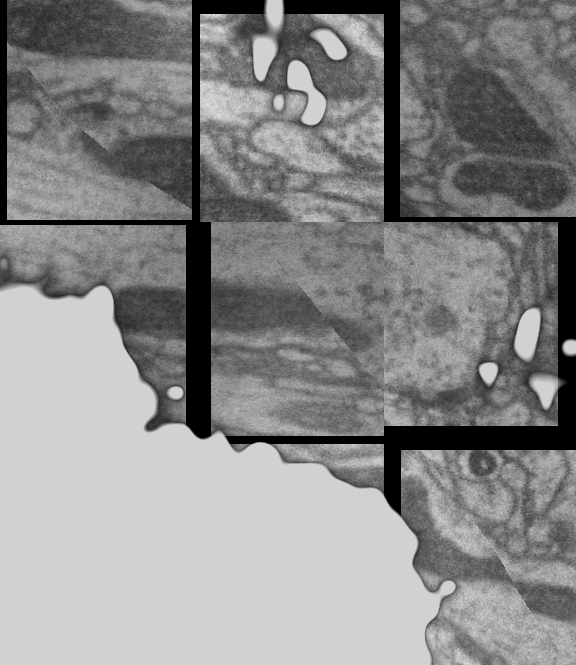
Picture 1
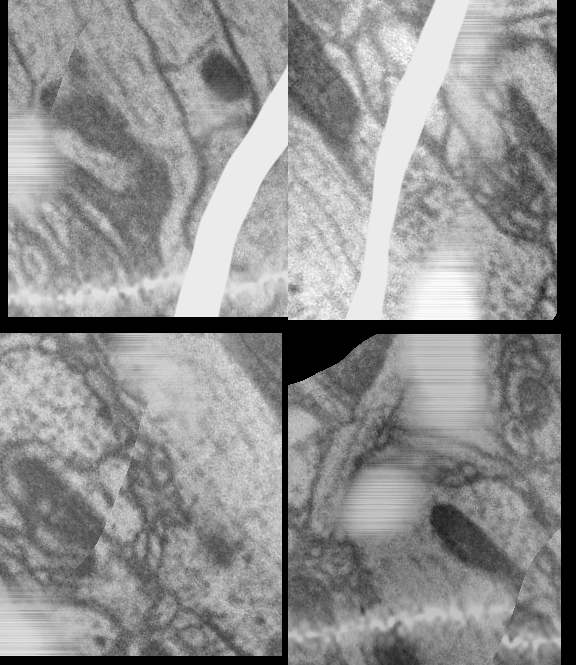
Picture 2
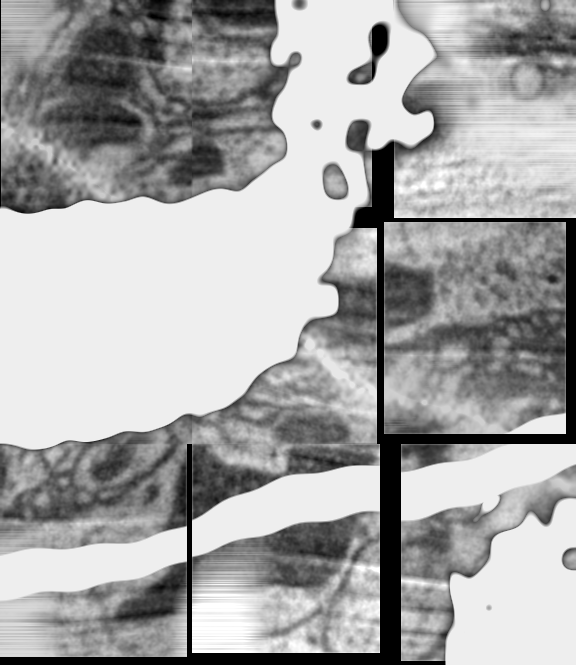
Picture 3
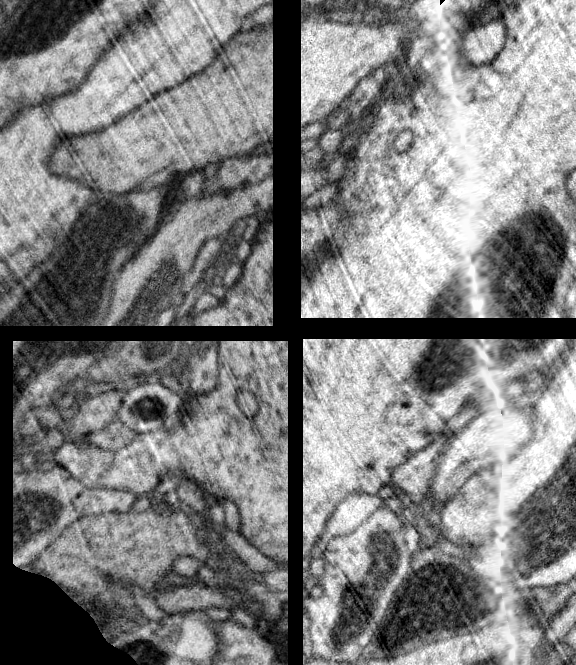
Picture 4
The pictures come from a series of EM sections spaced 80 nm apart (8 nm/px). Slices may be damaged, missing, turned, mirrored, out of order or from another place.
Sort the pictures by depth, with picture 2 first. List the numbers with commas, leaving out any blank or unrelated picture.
2, 3, 1, 4

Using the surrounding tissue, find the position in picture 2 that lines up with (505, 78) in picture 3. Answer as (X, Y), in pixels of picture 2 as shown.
(259, 633)

